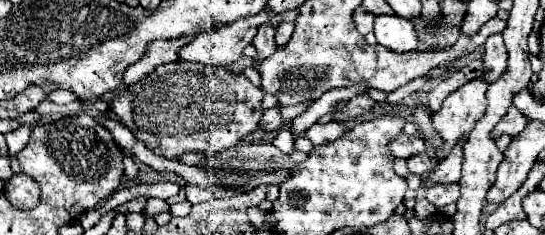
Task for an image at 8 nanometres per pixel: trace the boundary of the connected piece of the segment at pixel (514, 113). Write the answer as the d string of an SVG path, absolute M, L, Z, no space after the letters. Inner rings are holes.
M509 108L509 112L499 120L499 124L493 128L493 136L499 138L503 134L507 136L517 136L523 128L527 126L527 118L517 110L517 108Z

